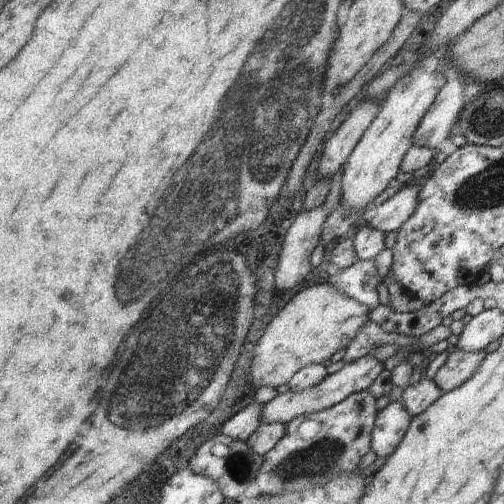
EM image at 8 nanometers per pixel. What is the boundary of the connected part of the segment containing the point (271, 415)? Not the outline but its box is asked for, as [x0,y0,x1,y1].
[263,351,384,425]

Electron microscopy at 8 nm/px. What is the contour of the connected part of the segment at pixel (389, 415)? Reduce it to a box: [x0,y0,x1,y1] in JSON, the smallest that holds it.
[372,400,413,458]

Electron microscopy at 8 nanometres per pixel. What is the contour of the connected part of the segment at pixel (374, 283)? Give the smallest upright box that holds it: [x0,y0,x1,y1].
[328,259,383,306]

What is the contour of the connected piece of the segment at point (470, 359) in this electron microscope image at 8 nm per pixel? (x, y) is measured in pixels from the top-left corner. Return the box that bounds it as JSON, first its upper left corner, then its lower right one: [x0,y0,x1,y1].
[433,348,487,393]

